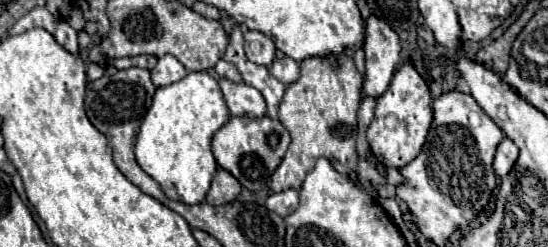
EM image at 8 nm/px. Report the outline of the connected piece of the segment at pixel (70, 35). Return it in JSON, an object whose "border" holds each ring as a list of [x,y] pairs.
{"border":[[[59,21],[57,23],[57,31],[55,31],[55,41],[69,53],[79,53],[79,45],[77,45],[77,31],[67,23],[67,21]]]}

